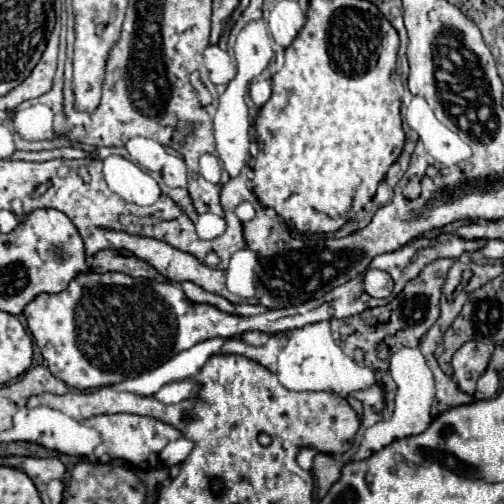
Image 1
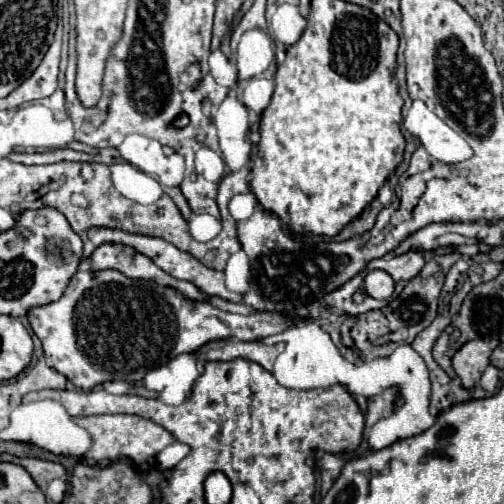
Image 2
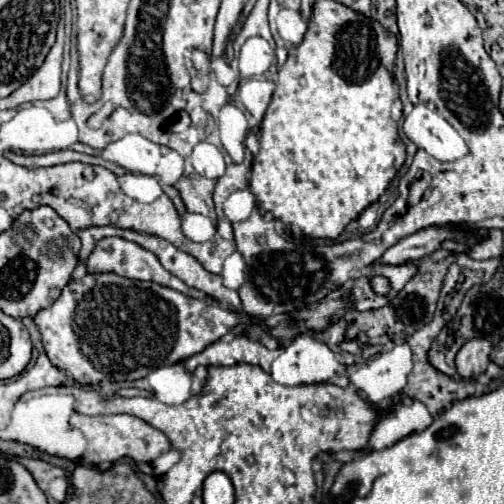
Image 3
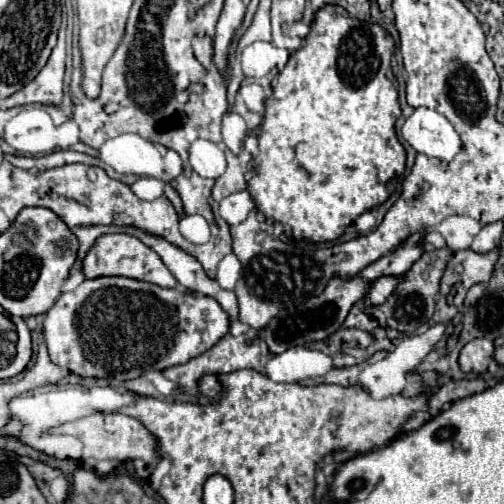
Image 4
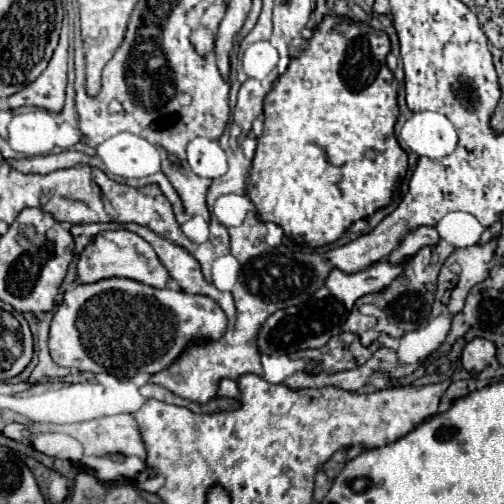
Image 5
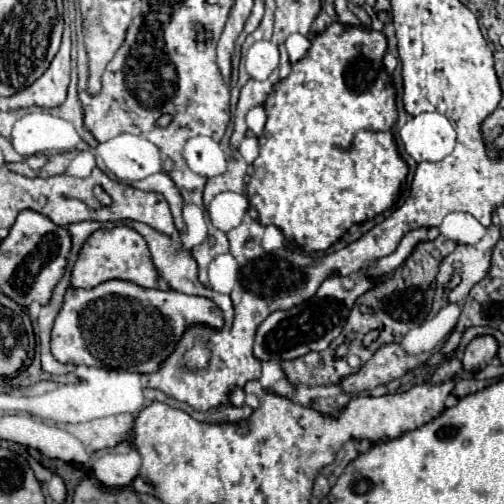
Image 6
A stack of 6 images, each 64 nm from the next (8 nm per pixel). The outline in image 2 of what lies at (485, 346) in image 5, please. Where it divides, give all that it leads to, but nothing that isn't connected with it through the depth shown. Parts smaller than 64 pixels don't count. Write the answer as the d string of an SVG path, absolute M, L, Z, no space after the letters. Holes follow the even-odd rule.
M484 340L466 342L452 358L452 366L456 376L462 380L462 386L472 390L478 382L486 366L490 364L490 346Z

